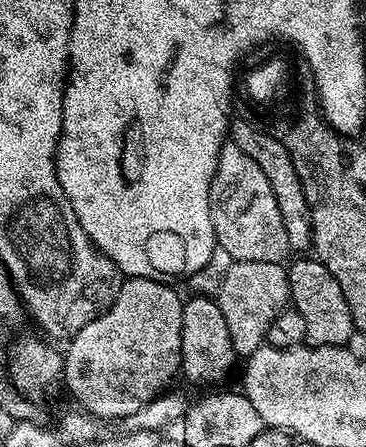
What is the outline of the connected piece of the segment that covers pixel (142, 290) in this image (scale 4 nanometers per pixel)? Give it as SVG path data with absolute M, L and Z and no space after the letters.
M131 277L125 278L120 285L120 292L116 294L116 299L110 304L108 310L103 311L101 315L94 321L90 321L90 325L86 325L86 329L82 329L77 335L73 335L71 339L67 340L66 347L68 352L63 352L64 358L64 373L62 378L63 386L68 386L70 394L76 398L75 406L88 412L94 418L101 421L113 419L119 421L125 419L130 413L138 413L138 409L142 409L149 401L156 398L169 386L175 375L180 371L180 350L182 349L182 309L184 308L181 296L176 296L175 286L159 283L157 279L133 279Z

